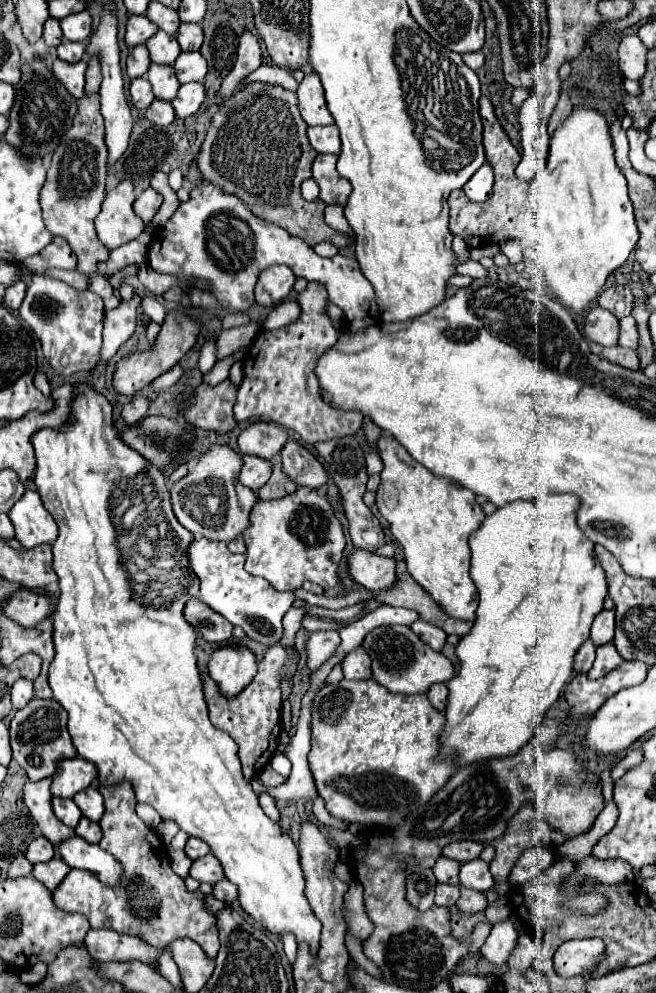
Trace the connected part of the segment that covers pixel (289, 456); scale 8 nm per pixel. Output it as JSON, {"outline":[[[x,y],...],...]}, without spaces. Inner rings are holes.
{"outline":[[[289,441],[281,451],[283,473],[287,473],[297,485],[319,489],[327,483],[323,465],[301,443]]]}

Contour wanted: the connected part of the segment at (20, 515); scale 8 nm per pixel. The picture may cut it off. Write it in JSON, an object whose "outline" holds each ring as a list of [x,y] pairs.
{"outline":[[[27,489],[25,495],[9,511],[9,519],[15,527],[15,539],[25,549],[41,543],[53,543],[57,537],[55,519],[43,509],[37,491]]]}

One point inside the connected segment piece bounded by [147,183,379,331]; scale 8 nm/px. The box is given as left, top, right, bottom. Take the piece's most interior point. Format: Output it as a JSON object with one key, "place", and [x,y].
{"place":[214,236]}

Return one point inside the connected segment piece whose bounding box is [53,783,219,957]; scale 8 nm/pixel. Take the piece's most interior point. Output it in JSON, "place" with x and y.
{"place":[153,903]}

